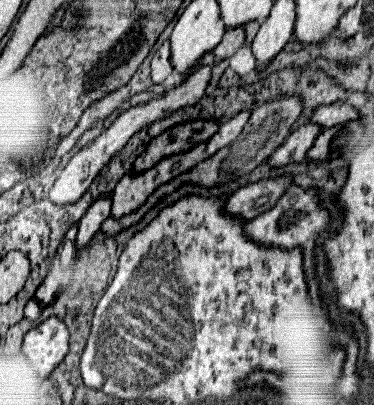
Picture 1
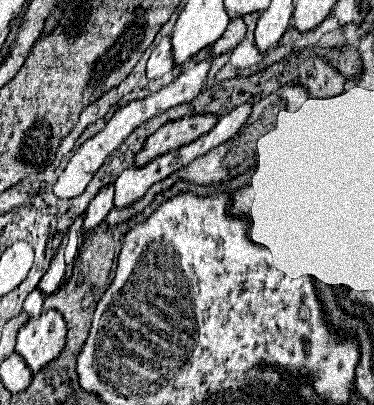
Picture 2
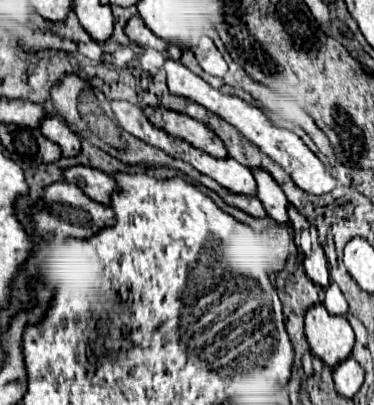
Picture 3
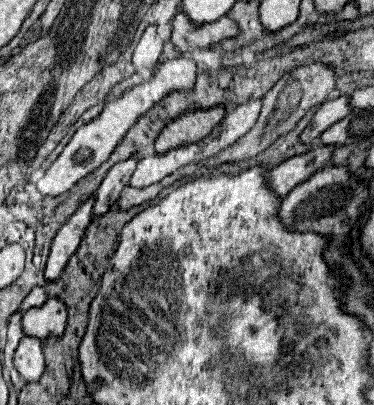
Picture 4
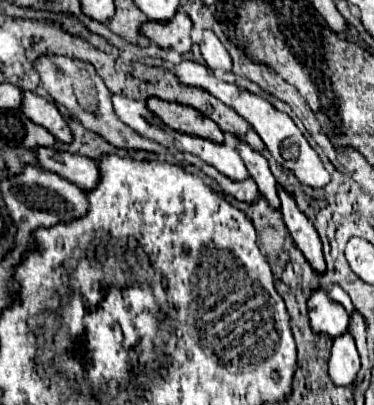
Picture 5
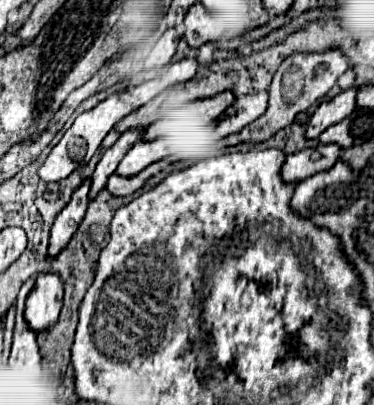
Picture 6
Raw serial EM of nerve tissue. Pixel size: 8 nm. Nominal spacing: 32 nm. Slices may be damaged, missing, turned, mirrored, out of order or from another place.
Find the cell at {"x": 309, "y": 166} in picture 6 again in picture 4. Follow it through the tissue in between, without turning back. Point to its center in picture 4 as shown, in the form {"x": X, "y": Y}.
{"x": 287, "y": 175}

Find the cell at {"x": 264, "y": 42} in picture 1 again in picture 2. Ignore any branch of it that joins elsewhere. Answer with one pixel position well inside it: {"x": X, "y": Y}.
{"x": 274, "y": 23}

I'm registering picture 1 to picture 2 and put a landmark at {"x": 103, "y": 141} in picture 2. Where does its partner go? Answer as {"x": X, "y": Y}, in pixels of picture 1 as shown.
{"x": 104, "y": 140}

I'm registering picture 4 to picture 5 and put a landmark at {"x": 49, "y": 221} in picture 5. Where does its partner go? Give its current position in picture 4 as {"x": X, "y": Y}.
{"x": 322, "y": 224}

